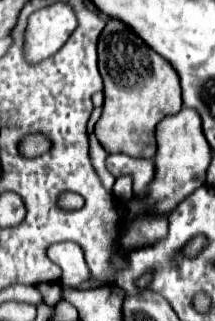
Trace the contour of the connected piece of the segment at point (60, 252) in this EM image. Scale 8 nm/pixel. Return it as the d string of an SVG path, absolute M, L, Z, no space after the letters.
M61 242L49 248L49 258L63 270L61 286L77 287L81 282L89 280L89 268L85 262L83 248L77 243Z

